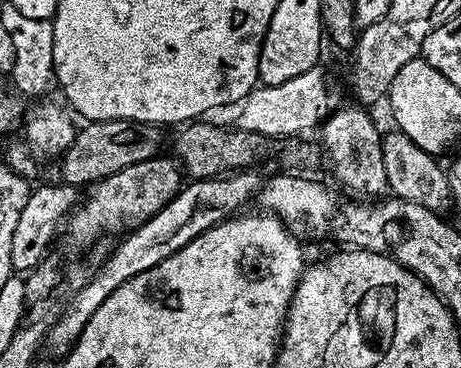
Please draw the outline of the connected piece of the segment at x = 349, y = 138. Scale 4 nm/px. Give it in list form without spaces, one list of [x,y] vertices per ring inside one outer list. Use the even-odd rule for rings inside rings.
[[[360,104],[341,106],[332,111],[319,127],[320,145],[323,147],[323,158],[329,162],[333,178],[353,196],[381,196],[389,190],[387,168],[383,168],[383,148],[381,147],[382,131],[377,131],[370,111]]]

